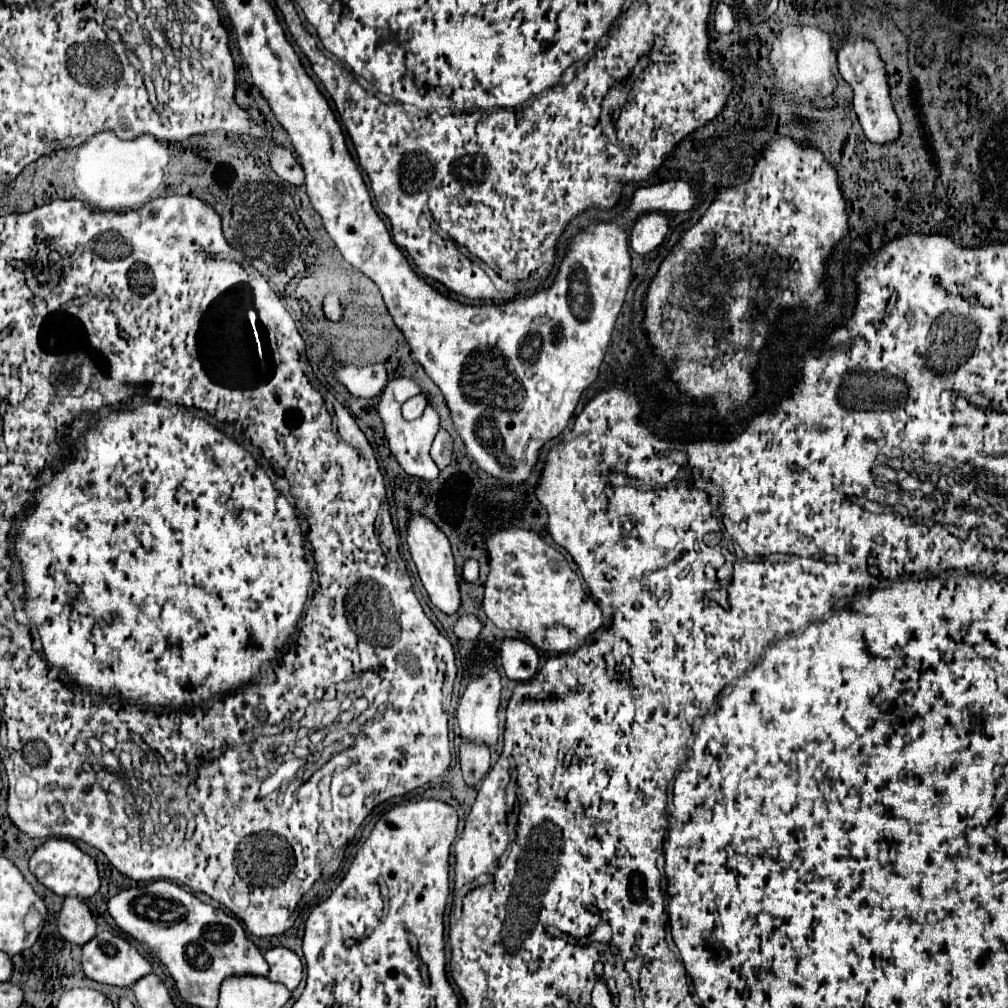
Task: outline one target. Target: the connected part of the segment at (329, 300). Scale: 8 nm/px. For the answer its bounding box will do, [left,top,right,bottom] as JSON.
[323,295,343,323]

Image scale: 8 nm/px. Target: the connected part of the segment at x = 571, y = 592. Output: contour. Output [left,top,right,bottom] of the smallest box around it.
[483,529,603,653]

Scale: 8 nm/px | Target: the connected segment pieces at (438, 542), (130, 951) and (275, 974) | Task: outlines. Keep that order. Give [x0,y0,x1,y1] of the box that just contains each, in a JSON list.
[[407,515,461,615],[81,931,153,987],[265,947,301,991]]

